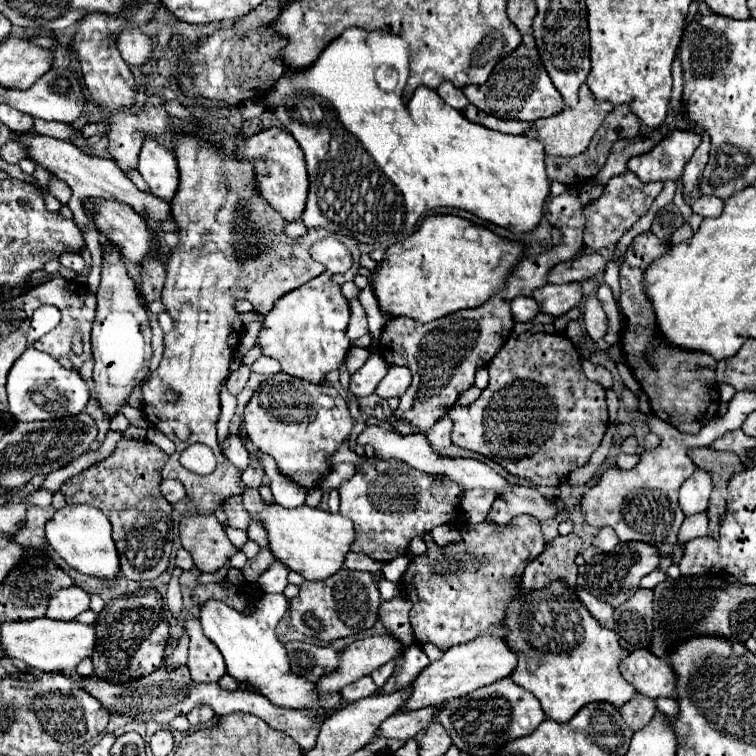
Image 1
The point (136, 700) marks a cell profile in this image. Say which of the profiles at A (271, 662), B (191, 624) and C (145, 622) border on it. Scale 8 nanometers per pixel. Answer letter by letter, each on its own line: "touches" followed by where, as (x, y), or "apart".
A: touches (281, 706)
B: touches (195, 680)
C: touches (129, 680)

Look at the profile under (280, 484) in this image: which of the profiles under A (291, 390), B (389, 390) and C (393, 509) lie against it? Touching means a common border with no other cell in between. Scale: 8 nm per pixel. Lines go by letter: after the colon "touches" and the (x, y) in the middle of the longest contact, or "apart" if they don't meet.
A: touches (276, 465)
B: apart
C: apart

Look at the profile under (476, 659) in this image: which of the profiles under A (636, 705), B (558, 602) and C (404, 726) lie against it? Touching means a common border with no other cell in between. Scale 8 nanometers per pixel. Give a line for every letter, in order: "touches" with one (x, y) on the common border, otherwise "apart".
A: apart
B: touches (513, 653)
C: touches (417, 710)

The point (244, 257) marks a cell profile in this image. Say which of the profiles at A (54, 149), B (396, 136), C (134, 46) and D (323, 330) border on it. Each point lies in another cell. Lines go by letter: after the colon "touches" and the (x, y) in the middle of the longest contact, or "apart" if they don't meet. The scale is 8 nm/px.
A: touches (171, 210)
B: touches (322, 227)
C: apart
D: touches (293, 290)

